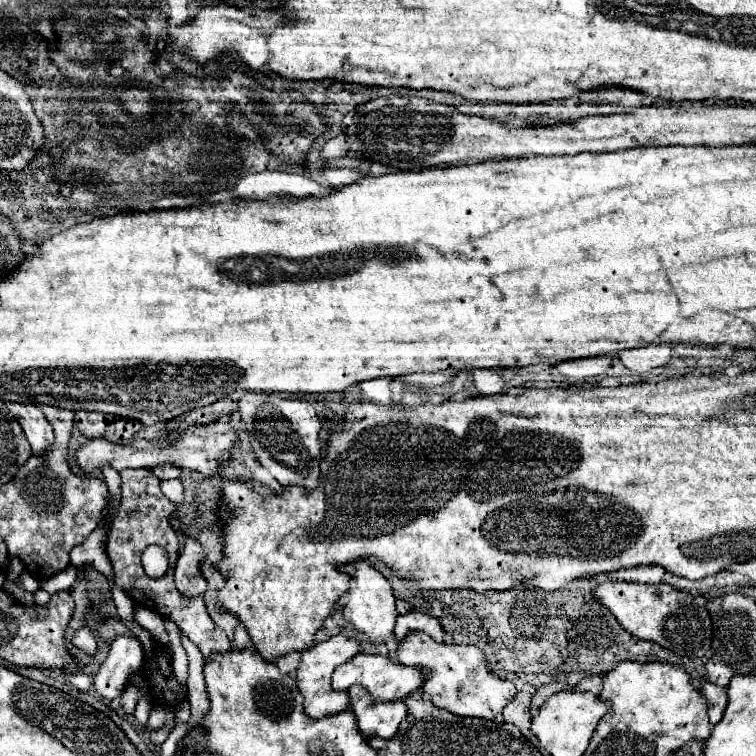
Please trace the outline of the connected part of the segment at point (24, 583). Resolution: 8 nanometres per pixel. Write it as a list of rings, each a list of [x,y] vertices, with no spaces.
[[[24,572],[18,579],[20,584],[27,592],[34,594],[39,589],[39,582],[28,572]]]

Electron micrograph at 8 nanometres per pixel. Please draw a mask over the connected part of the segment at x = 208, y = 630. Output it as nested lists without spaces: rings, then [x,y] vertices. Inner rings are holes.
[[[148,468],[124,470],[124,472],[120,472],[120,476],[122,476],[122,502],[116,508],[118,512],[114,516],[114,522],[112,522],[110,534],[108,534],[108,542],[106,542],[106,554],[114,568],[116,586],[120,586],[134,602],[138,602],[138,606],[154,608],[160,616],[174,620],[178,624],[178,628],[200,648],[200,652],[204,654],[204,660],[208,660],[212,652],[230,650],[232,644],[230,644],[228,636],[208,616],[204,598],[202,596],[186,598],[174,586],[174,564],[178,558],[178,534],[168,524],[168,516],[176,510],[176,506],[162,494],[160,478],[156,478],[152,474],[152,470],[148,470]],[[150,544],[162,546],[170,556],[170,568],[168,568],[166,576],[160,580],[148,578],[140,564],[140,554]]]

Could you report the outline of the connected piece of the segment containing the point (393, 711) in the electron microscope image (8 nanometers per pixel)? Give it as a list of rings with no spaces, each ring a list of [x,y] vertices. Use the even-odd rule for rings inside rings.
[[[352,686],[348,690],[352,704],[350,710],[356,716],[360,732],[368,736],[378,736],[378,738],[392,738],[398,730],[398,724],[406,718],[408,708],[402,700],[392,700],[392,702],[382,702],[382,700],[372,700],[372,696],[362,688],[362,686]]]

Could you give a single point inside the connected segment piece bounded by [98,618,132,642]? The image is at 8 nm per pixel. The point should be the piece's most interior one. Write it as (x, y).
(110, 629)

